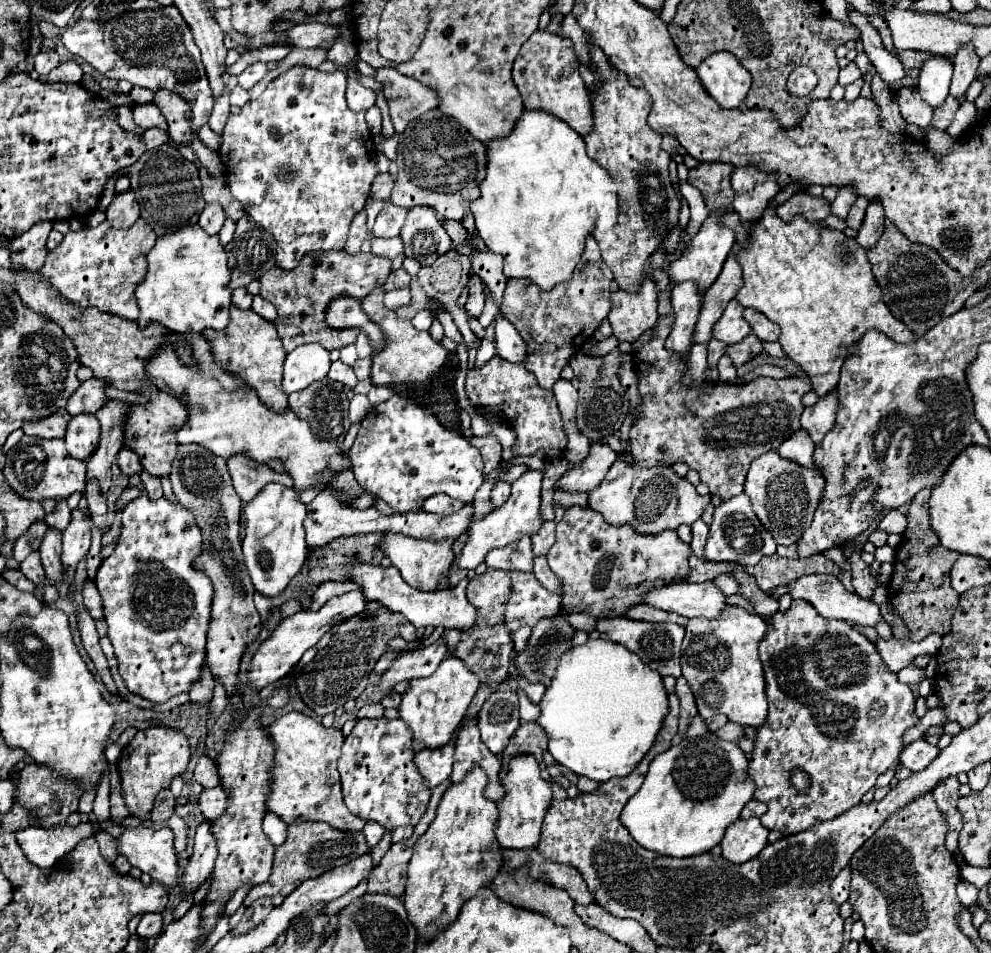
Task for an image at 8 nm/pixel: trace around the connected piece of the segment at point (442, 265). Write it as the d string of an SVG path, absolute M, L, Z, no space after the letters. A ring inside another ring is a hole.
M450 249L430 267L422 267L418 281L426 289L428 295L440 299L446 309L456 309L456 301L468 281L470 261L466 255Z

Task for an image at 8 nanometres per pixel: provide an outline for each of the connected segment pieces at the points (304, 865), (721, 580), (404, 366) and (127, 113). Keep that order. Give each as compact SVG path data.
M296 821L288 827L286 843L276 847L270 879L266 883L250 889L250 893L244 899L244 907L248 907L252 901L256 901L260 897L270 897L274 901L274 905L280 905L280 901L284 901L284 897L288 897L288 893L292 893L292 889L296 889L296 885L300 885L300 881L318 877L320 873L334 869L334 867L340 867L340 865L344 865L344 863L348 863L364 853L368 853L364 833L338 831L338 829L330 827L328 823Z
M720 575L714 579L714 583L724 591L724 595L736 595L740 591L740 583L732 575Z
M374 289L368 297L362 299L362 309L368 317L378 323L386 333L386 347L372 357L372 383L374 385L394 385L394 383L424 383L430 377L438 375L448 363L448 351L442 343L434 341L428 331L418 331L408 319L398 319L382 303L384 289Z
M119 106L117 107L118 111L118 123L120 123L120 126L124 128L127 131L142 134L144 132L144 129L137 126L134 123L134 120L132 118L132 111L131 107L129 106Z

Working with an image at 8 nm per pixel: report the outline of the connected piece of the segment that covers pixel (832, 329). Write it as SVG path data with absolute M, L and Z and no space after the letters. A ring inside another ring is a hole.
M768 207L752 233L744 233L738 213L728 213L722 223L736 231L736 243L744 249L738 261L744 269L744 287L736 301L752 307L780 325L778 343L788 357L800 365L818 397L832 393L840 379L840 369L848 353L848 345L856 343L866 331L876 329L896 343L912 343L918 337L886 307L880 287L874 281L866 249L842 231L824 229L804 217L784 223Z

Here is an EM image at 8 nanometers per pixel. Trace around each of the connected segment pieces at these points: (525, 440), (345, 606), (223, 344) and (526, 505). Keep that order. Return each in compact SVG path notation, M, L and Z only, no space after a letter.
M494 357L488 365L480 369L468 371L466 377L466 393L474 407L502 407L508 425L516 431L516 441L512 445L512 453L516 457L542 457L556 459L562 457L568 437L564 433L562 415L558 411L554 393L550 389L540 389L536 377L528 373L524 365L508 363L502 357Z
M350 591L350 593L344 593L340 597L332 597L320 611L312 613L312 611L298 611L296 615L292 617L286 617L278 627L276 631L272 633L272 637L268 641L264 641L258 649L258 653L254 655L252 659L252 671L248 673L248 677L252 679L252 685L256 689L262 689L278 679L284 679L292 667L300 661L300 657L304 655L304 651L308 651L310 647L314 647L322 637L324 633L328 633L334 625L338 623L344 623L348 619L352 619L354 615L360 615L364 609L366 609L368 601L364 599L364 595L360 591Z
M230 309L230 325L224 331L208 329L202 333L212 347L214 361L226 371L238 377L244 385L254 389L260 401L272 411L280 413L288 409L288 395L282 391L282 363L286 359L286 351L276 333L276 327L256 315L254 311Z
M528 469L520 479L516 479L512 483L512 493L508 497L508 501L494 509L488 517L484 517L482 521L474 521L470 531L468 531L468 539L460 551L458 557L458 567L460 569L476 569L484 557L488 555L490 549L496 547L506 547L508 543L524 537L524 535L534 535L540 527L542 527L542 519L540 519L540 483L542 483L542 473L540 471L532 471Z

